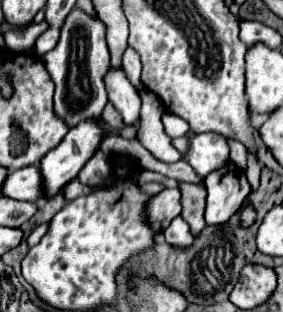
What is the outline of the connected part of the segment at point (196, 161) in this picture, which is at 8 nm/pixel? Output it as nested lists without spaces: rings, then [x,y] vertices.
[[[187,132],[185,136],[189,140],[189,148],[183,160],[193,166],[199,178],[205,178],[209,172],[229,162],[229,146],[225,136],[213,132],[203,132],[203,134]]]

